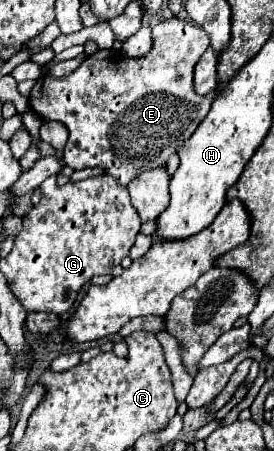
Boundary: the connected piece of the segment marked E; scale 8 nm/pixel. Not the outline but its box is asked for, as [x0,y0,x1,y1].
[29,17,213,185]

